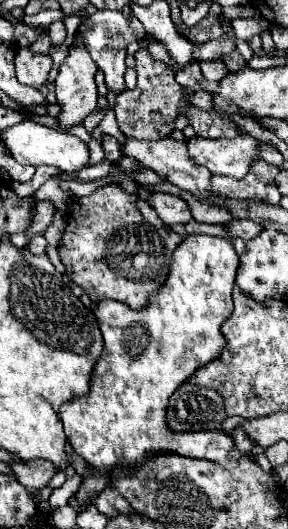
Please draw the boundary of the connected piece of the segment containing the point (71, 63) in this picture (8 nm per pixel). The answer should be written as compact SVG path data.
M74 36L72 46L68 46L68 56L60 64L58 76L54 80L54 84L56 84L56 98L58 98L58 104L62 106L62 114L58 116L58 122L60 122L62 128L70 128L74 124L80 124L90 112L96 110L96 98L98 98L98 94L96 94L96 82L94 82L96 70L98 70L96 62L84 50L82 40L78 40Z

